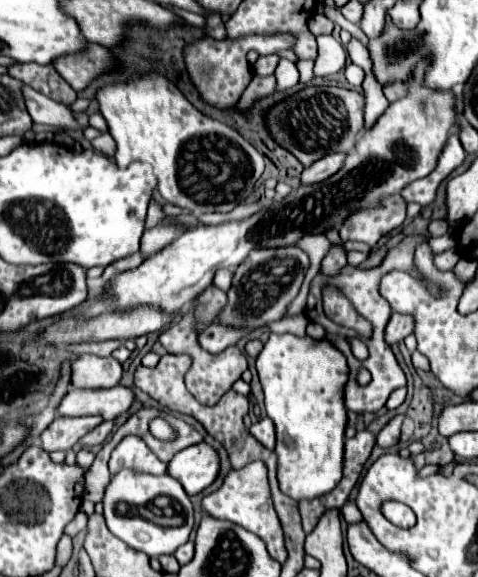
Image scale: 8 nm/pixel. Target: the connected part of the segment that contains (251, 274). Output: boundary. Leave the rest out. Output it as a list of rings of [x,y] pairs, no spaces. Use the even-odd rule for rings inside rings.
[[[300,247],[252,251],[250,257],[234,271],[234,283],[228,291],[228,305],[224,307],[220,321],[232,327],[252,329],[258,329],[268,321],[278,321],[284,315],[286,305],[298,295],[308,267],[310,259]]]

